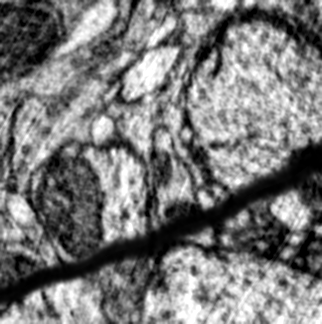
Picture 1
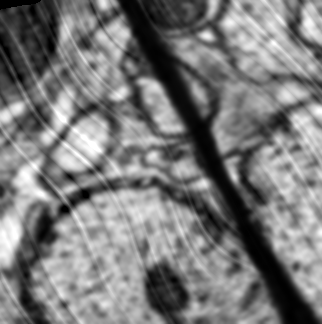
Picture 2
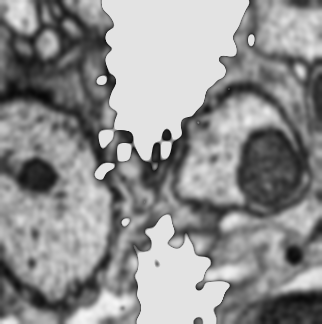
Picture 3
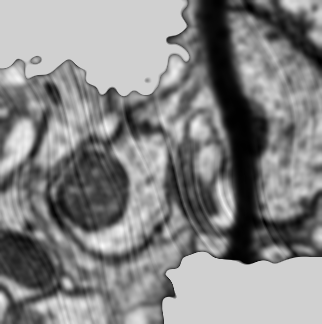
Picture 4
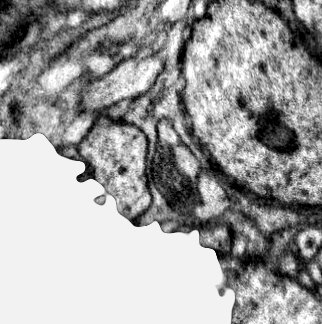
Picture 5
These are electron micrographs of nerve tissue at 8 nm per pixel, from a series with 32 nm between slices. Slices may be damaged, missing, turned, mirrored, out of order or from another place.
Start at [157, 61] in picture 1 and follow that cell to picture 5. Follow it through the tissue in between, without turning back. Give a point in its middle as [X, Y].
[132, 78]

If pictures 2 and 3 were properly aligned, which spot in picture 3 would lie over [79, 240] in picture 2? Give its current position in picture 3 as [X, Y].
[73, 258]

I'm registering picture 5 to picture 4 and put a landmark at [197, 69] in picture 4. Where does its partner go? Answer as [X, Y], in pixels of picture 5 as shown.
[163, 77]

